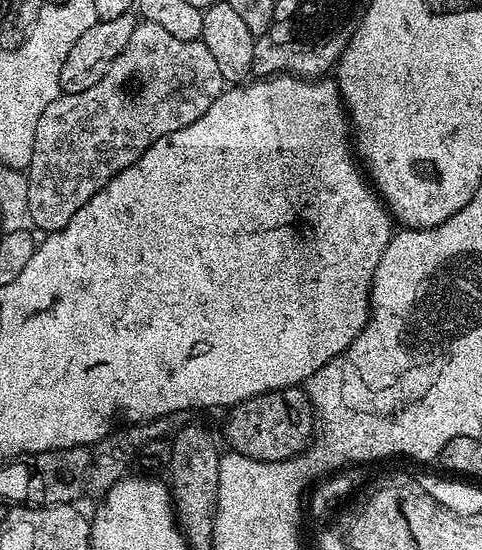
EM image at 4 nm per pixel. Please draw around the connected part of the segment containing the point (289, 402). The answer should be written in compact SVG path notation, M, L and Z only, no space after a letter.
M302 387L285 388L277 392L262 392L234 405L226 413L223 432L234 451L254 460L289 460L312 443L317 421Z

